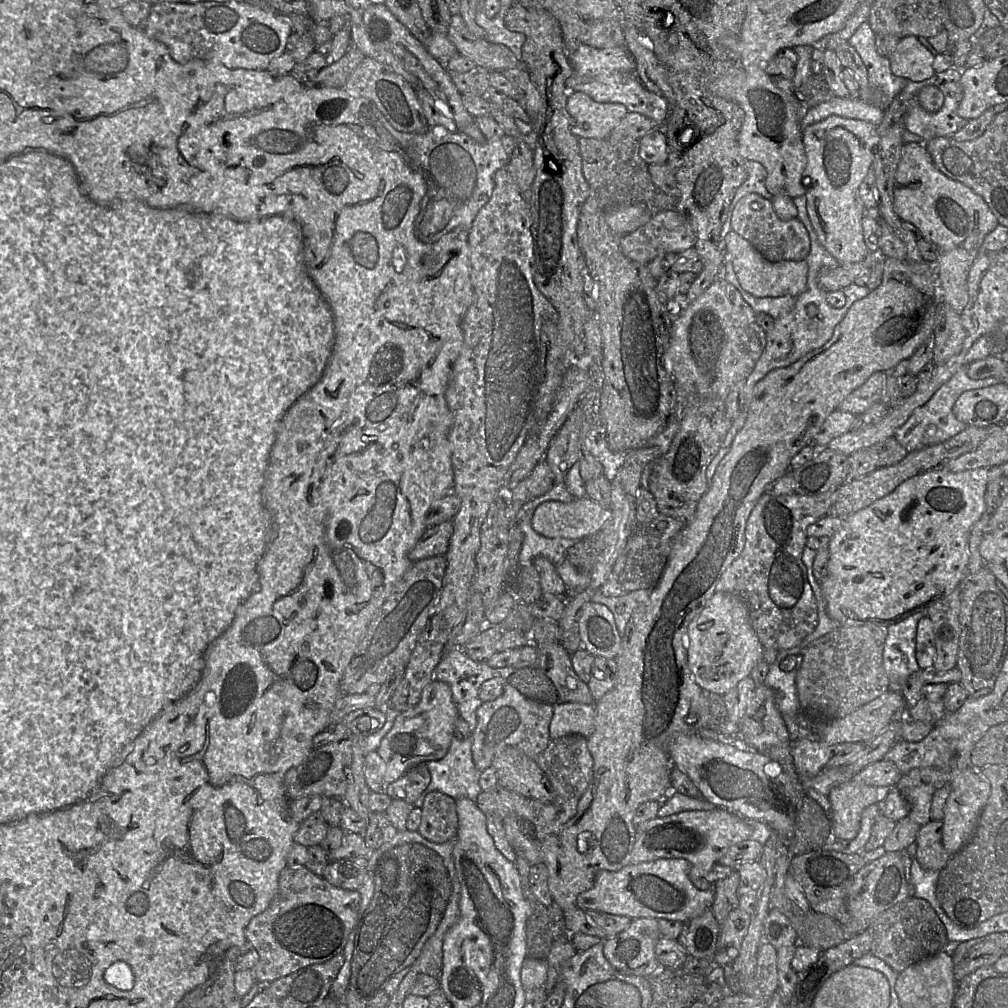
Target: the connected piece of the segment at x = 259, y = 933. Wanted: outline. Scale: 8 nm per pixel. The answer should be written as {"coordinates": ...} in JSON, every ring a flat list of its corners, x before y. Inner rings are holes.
{"coordinates":[[286,865,278,878,276,896,245,928,245,937,259,954,259,961,251,969,256,983,269,984,342,953,349,935,360,920,360,904,357,890,336,887,305,866]]}

